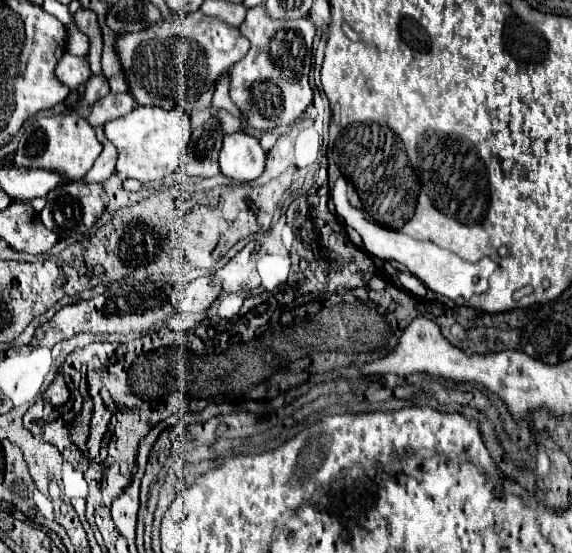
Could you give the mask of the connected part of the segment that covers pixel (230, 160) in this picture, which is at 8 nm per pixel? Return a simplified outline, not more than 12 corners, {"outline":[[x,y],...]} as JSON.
{"outline":[[243,131],[225,135],[221,173],[255,181],[265,167],[259,139]]}

